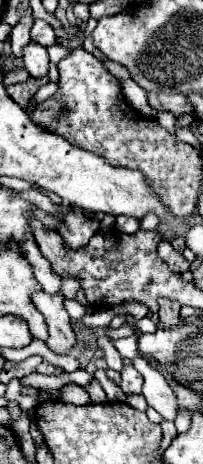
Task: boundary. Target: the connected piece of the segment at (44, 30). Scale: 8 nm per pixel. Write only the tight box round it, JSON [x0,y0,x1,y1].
[32,20,56,46]

